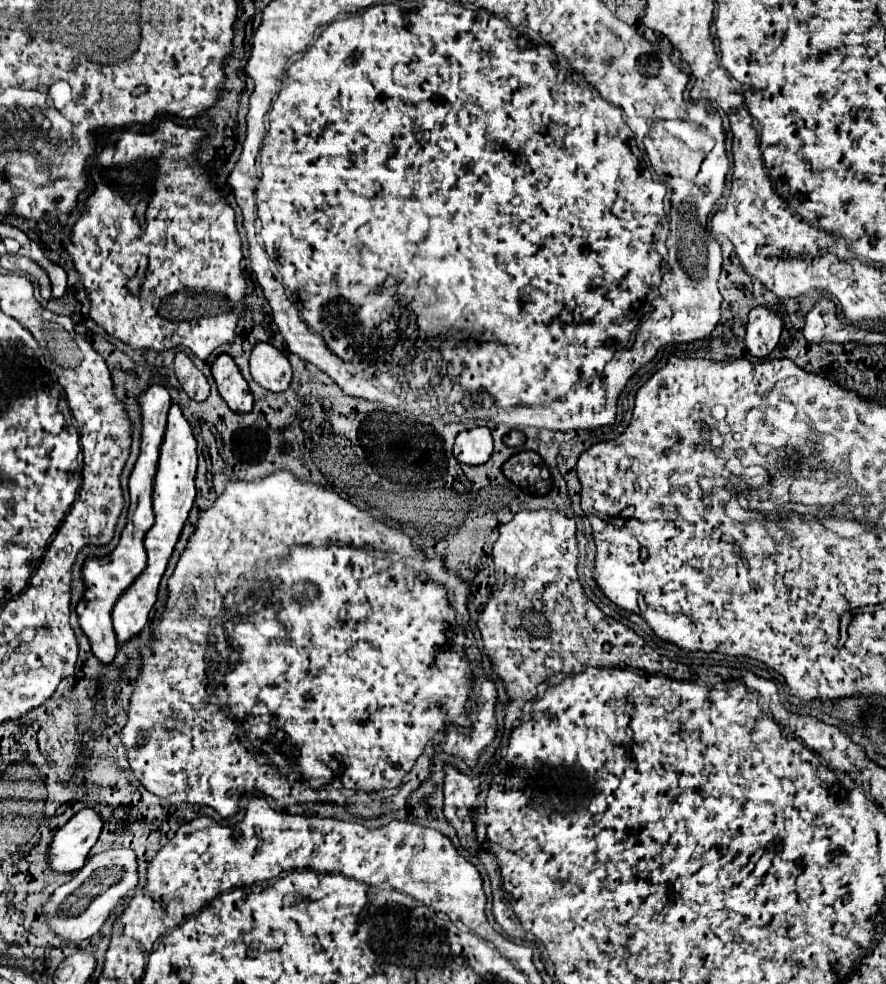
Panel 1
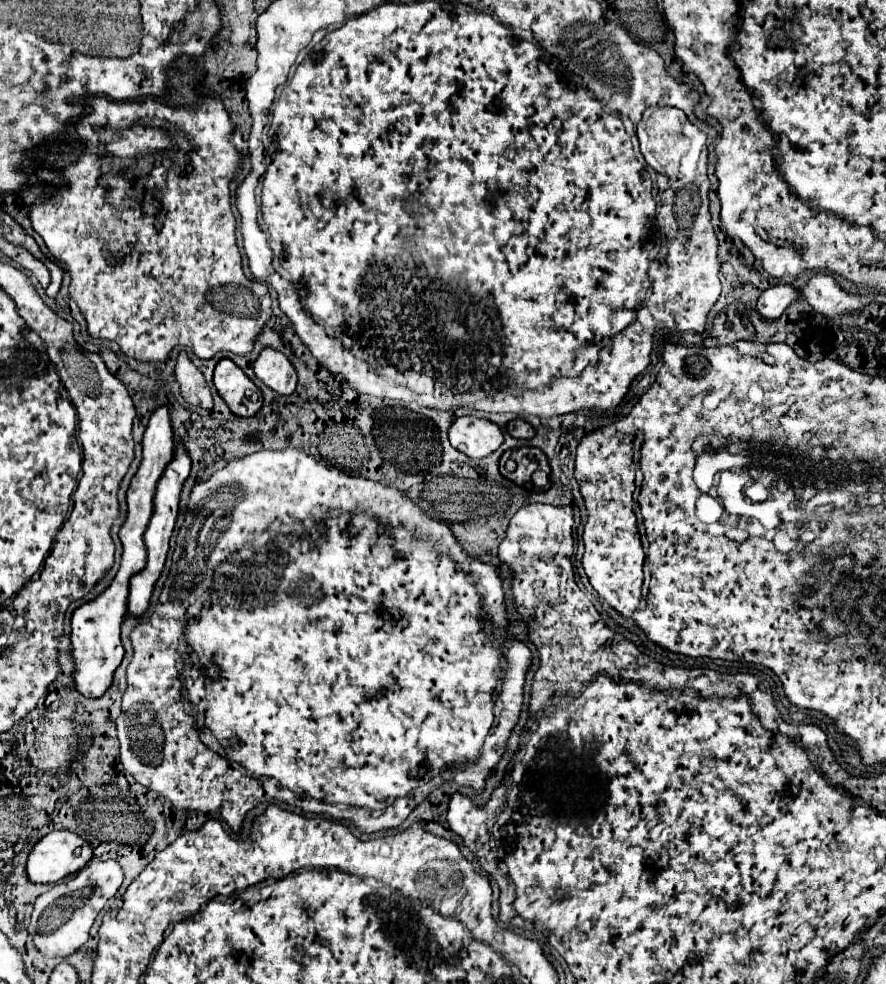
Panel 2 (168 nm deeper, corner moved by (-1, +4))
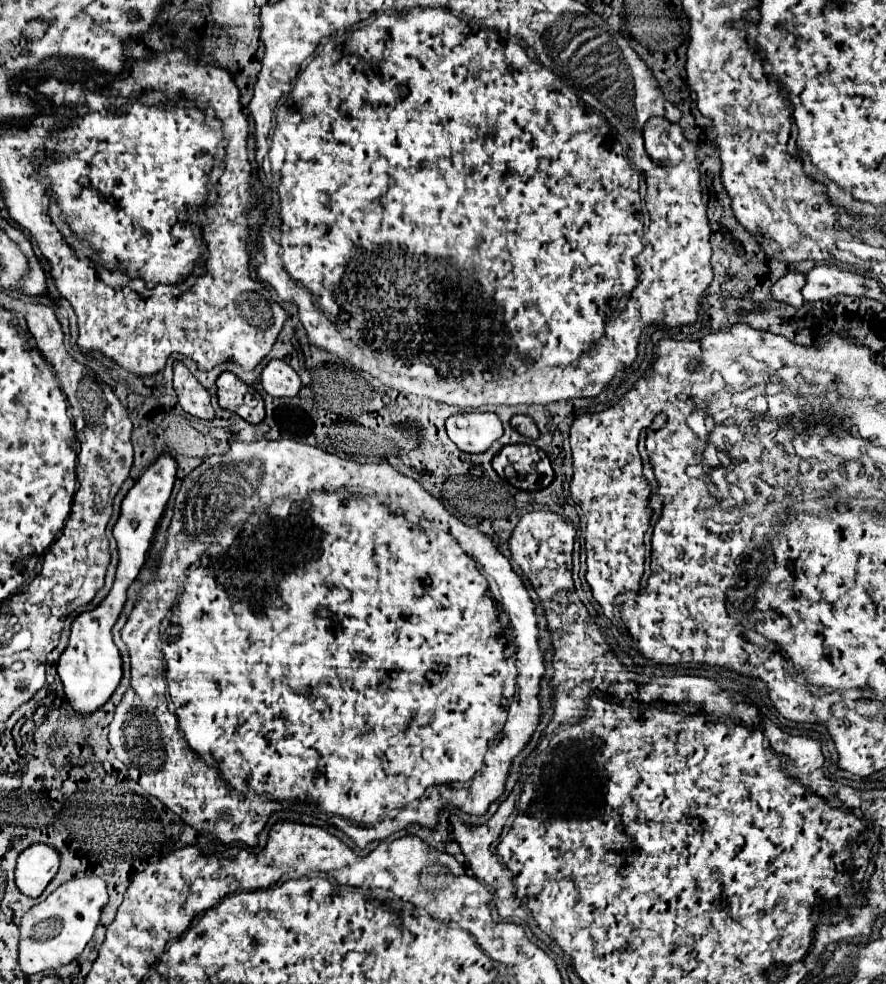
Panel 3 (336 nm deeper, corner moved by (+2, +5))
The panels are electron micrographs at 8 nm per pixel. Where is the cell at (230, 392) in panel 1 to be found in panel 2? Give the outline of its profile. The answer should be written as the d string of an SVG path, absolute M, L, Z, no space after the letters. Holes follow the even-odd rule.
M224 358L218 362L214 384L220 398L236 416L254 416L262 408L262 392L232 360Z

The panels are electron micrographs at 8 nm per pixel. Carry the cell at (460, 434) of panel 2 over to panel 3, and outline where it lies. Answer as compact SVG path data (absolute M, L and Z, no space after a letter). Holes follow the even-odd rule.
M459 413L447 419L447 435L465 453L485 453L503 435L503 425L495 413Z

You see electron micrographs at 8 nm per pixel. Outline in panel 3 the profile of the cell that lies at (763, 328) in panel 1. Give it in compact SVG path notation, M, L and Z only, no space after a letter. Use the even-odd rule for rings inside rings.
M789 271L785 277L781 277L771 287L771 297L775 301L783 301L787 305L801 307L803 305L803 297L801 297L801 287L803 285L805 285L805 275L797 273L797 271Z

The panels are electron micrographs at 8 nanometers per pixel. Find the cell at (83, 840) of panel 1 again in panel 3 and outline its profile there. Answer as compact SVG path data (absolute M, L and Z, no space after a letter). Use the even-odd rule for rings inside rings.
M35 843L27 847L15 867L15 883L21 893L37 897L49 885L59 869L59 851L47 843Z

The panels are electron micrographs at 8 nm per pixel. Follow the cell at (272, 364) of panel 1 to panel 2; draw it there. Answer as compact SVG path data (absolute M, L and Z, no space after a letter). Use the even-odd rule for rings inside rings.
M266 348L260 352L258 360L254 362L254 372L262 384L282 396L288 396L296 390L298 378L294 366L282 352L274 348Z

